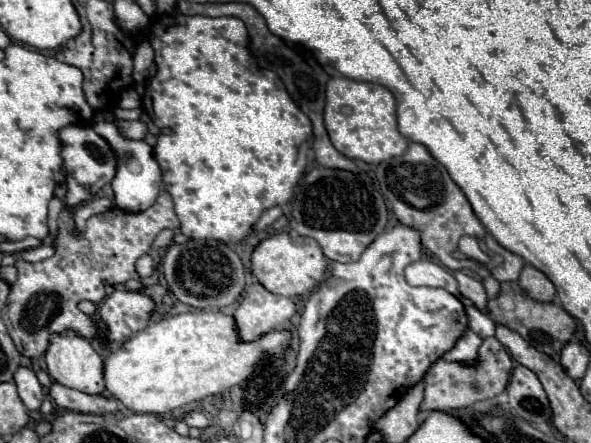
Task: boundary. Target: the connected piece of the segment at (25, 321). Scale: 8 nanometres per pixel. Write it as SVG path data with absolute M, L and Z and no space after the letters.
M162 191L156 203L142 213L126 213L120 209L110 209L100 215L92 215L86 221L86 229L76 233L72 207L64 207L58 217L58 235L54 239L54 255L40 263L16 261L18 279L12 285L8 303L4 307L4 321L10 321L10 337L24 357L40 357L48 349L50 333L74 331L76 335L98 339L98 329L76 305L82 299L102 301L104 289L102 281L110 277L110 283L126 283L128 279L138 279L134 263L138 257L150 251L150 245L158 231L176 229L178 217L174 213L174 203L168 191Z

